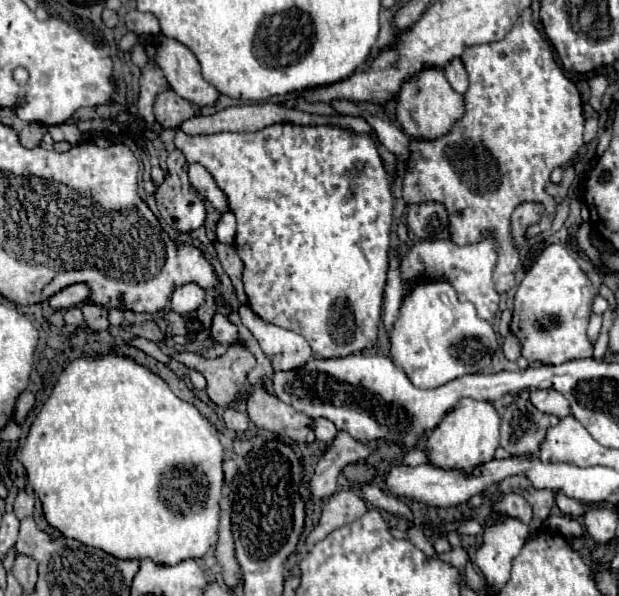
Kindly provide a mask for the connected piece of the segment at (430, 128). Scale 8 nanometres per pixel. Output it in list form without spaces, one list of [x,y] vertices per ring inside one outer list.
[[[427,67],[427,69],[421,69],[413,79],[401,85],[395,113],[397,113],[397,121],[411,137],[435,139],[445,135],[451,129],[451,125],[463,117],[465,103],[463,103],[463,97],[457,91],[453,91],[451,85],[447,83],[443,69]]]

